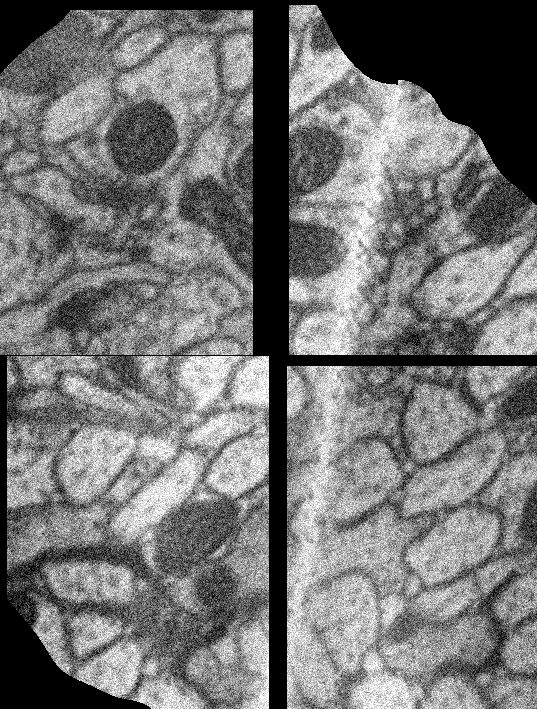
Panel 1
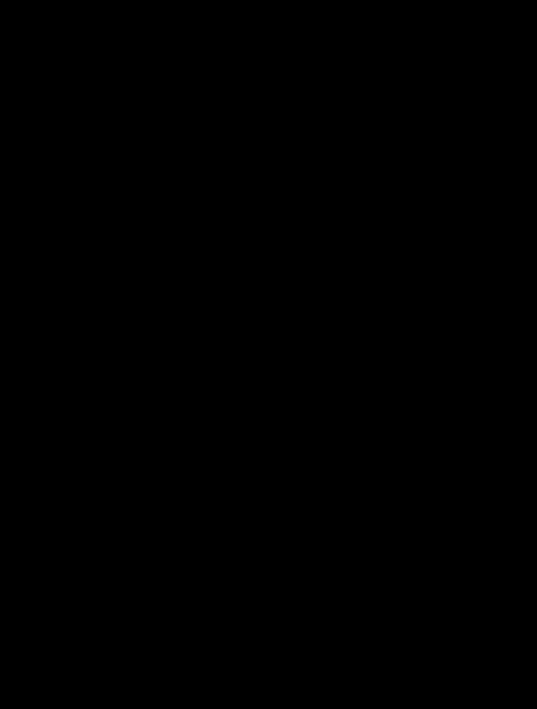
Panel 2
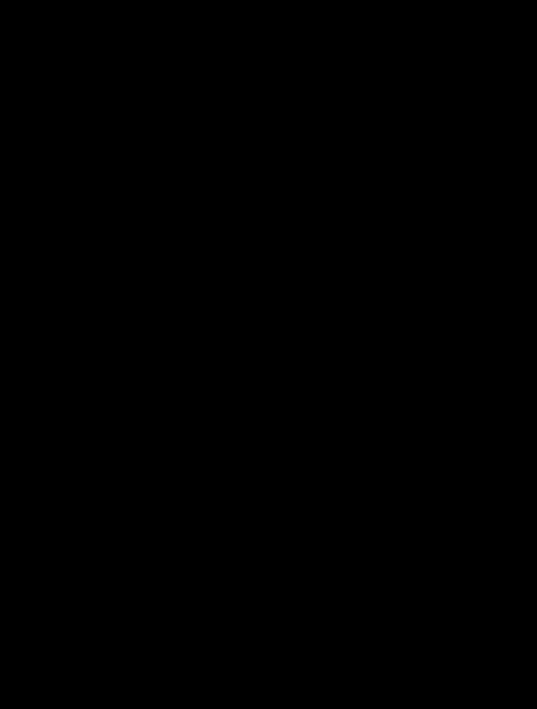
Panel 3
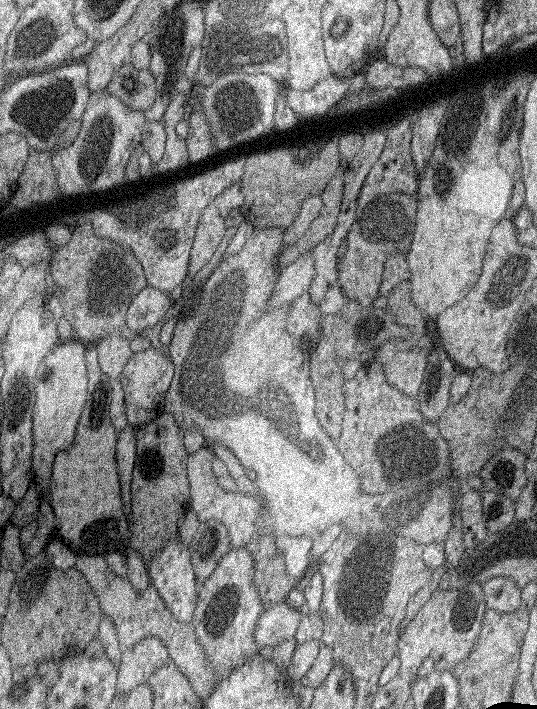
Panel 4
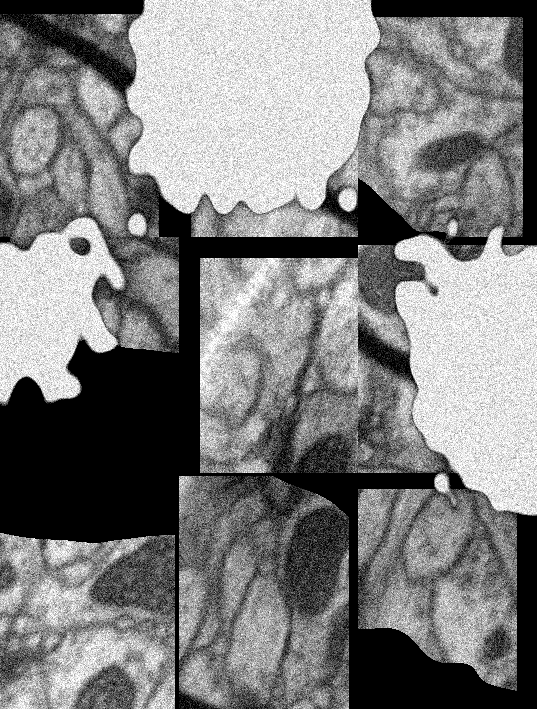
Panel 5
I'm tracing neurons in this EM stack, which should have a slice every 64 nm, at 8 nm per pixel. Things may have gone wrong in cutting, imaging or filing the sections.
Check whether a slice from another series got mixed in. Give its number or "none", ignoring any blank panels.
4

